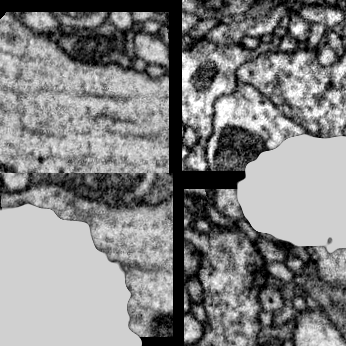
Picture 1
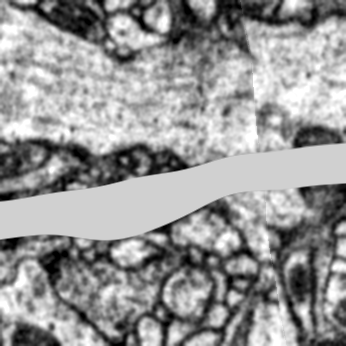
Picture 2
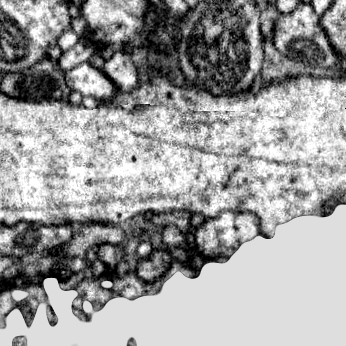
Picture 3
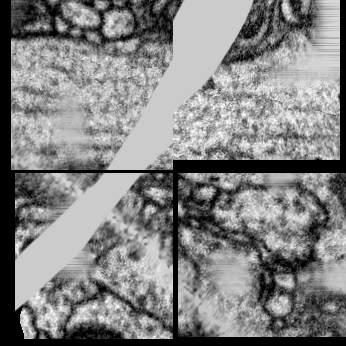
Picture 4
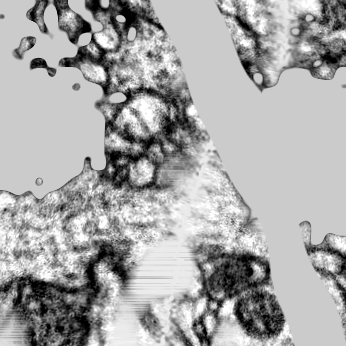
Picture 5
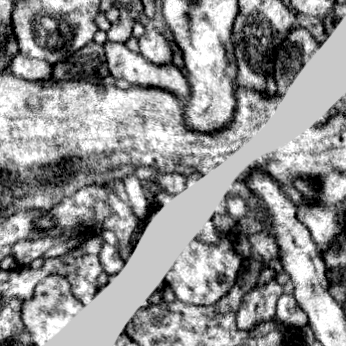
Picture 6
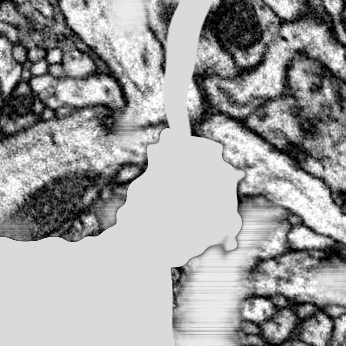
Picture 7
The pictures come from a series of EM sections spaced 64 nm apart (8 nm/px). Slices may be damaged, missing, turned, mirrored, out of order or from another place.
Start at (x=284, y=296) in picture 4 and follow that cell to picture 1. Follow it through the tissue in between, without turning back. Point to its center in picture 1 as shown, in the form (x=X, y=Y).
(x=271, y=299)

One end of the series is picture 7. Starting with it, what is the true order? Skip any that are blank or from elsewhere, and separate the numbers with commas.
7, 6, 5, 2, 3, 1, 4

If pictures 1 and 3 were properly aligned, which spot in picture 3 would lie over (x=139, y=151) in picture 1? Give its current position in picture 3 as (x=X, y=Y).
(x=125, y=180)

